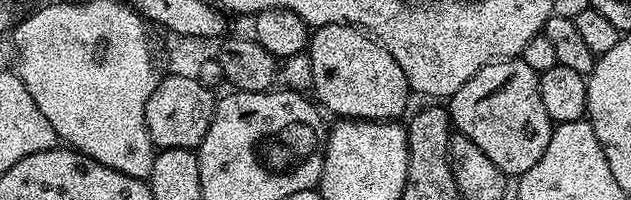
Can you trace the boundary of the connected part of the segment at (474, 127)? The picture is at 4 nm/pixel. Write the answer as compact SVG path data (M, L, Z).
M520 56L491 62L474 72L474 76L452 94L446 109L451 125L474 140L488 159L509 176L524 174L541 160L554 127L552 117L542 105L540 75Z

